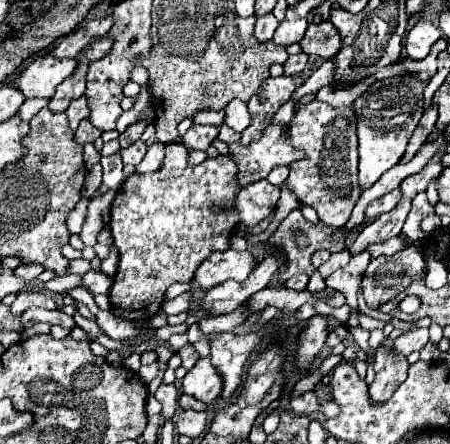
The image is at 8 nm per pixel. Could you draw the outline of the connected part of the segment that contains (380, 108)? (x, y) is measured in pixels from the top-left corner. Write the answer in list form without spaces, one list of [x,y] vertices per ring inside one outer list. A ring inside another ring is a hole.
[[[393,76],[373,84],[355,100],[357,134],[359,134],[359,188],[371,188],[389,168],[405,154],[413,130],[423,116],[423,90],[427,82],[411,76]]]

